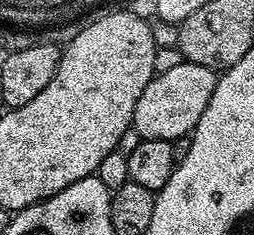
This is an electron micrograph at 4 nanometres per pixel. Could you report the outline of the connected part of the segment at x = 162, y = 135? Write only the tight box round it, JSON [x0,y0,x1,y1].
[132,61,218,141]

